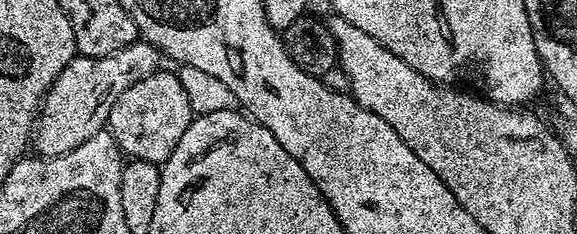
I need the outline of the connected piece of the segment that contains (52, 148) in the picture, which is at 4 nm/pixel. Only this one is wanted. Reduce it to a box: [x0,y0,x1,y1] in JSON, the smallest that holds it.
[31,41,163,156]

